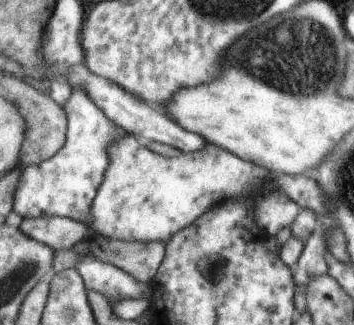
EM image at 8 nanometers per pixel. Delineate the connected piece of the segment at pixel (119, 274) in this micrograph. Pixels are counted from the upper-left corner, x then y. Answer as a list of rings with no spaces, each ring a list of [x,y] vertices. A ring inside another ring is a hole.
[[[81,242],[76,246],[80,253],[84,254],[77,270],[84,277],[89,291],[97,291],[106,296],[113,303],[129,300],[129,298],[153,297],[152,283],[142,283],[124,270],[116,266],[104,263],[88,254],[88,245]]]

